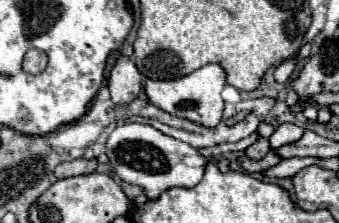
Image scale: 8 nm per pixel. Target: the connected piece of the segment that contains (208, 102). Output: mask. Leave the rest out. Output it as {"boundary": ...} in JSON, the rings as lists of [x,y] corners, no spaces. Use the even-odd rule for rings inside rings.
{"boundary":[[[205,64],[203,68],[195,70],[189,76],[183,78],[175,78],[175,80],[147,80],[145,82],[145,92],[149,96],[149,102],[155,104],[157,108],[185,118],[189,122],[197,122],[205,128],[215,128],[223,116],[223,108],[225,102],[221,98],[221,90],[225,88],[227,78],[225,78],[225,70],[219,64]]]}

